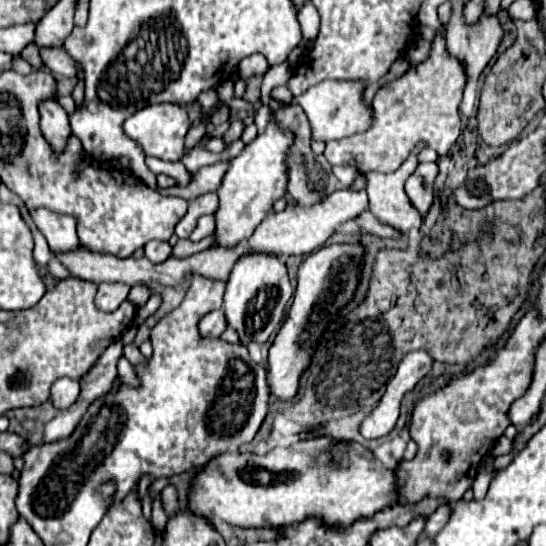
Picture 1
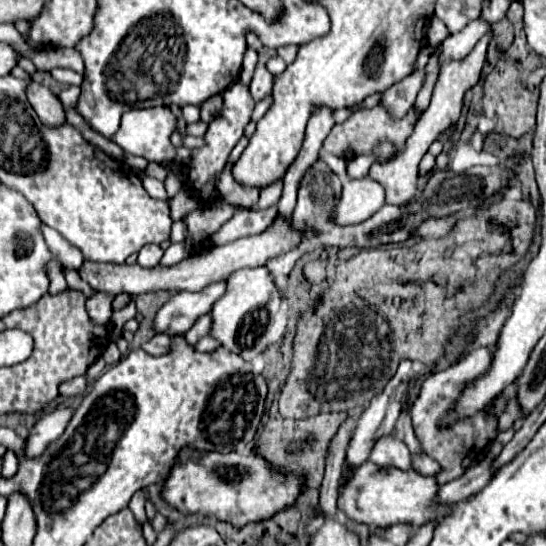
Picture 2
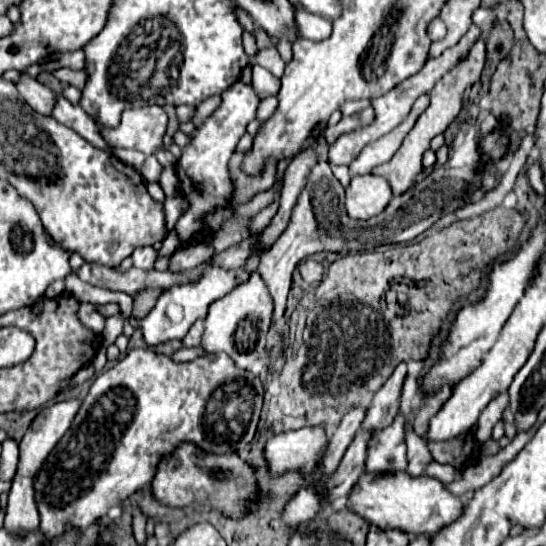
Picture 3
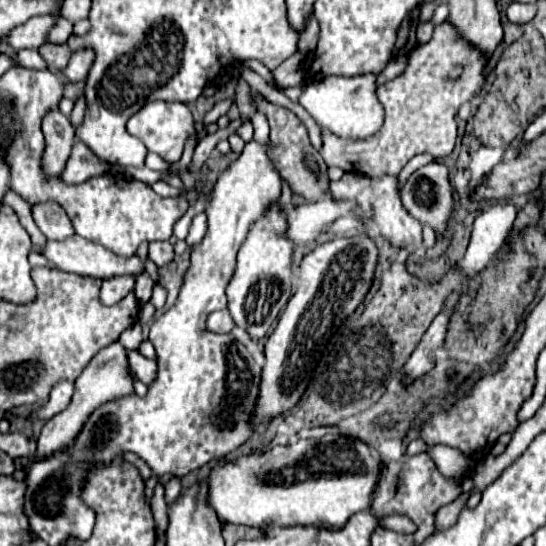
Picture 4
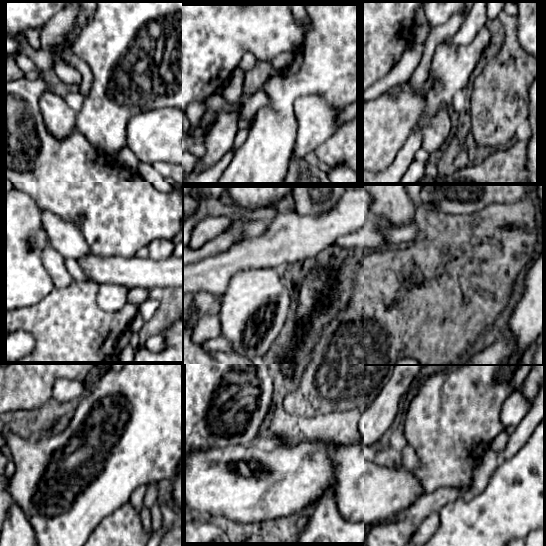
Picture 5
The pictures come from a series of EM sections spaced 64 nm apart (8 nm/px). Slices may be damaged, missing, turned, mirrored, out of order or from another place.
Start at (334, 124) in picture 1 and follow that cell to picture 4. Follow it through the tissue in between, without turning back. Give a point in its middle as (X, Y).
(347, 107)

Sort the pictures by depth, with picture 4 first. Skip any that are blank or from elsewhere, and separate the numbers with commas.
4, 1, 5, 2, 3

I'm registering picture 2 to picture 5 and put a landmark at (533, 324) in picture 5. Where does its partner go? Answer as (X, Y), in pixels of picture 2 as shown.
(537, 320)

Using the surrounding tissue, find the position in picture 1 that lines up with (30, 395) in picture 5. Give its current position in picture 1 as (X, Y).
(32, 395)

